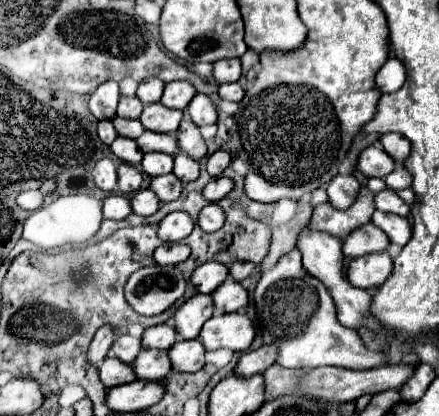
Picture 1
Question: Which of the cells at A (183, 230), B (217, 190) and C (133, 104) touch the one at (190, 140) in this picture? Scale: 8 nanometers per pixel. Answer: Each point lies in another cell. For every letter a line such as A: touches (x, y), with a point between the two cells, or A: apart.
A: apart
B: apart
C: apart

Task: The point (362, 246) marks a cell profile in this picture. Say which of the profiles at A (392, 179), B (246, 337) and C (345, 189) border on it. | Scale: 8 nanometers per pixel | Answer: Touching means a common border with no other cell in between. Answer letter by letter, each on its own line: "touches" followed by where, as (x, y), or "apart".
A: apart
B: apart
C: apart

